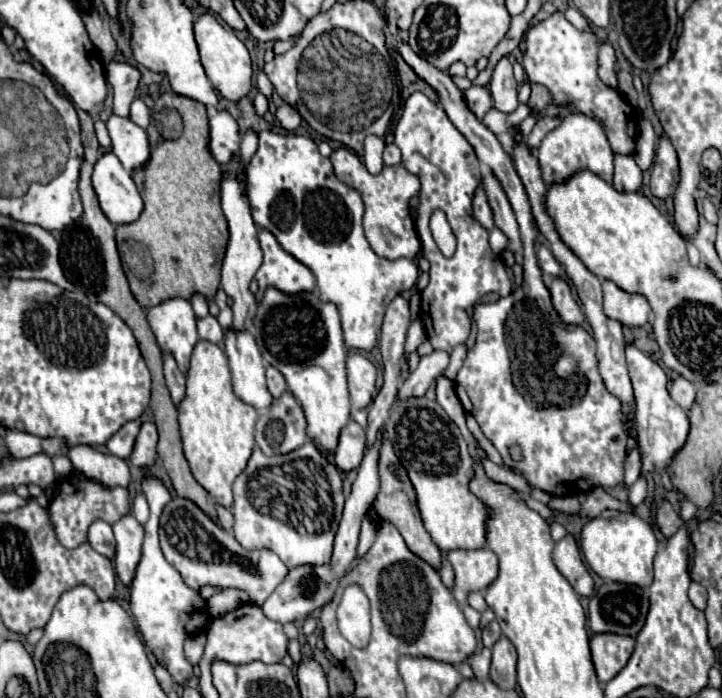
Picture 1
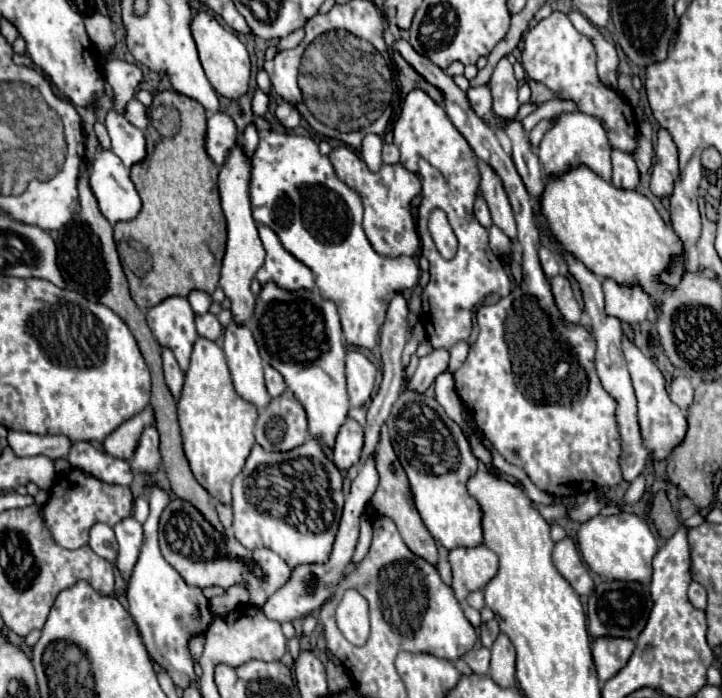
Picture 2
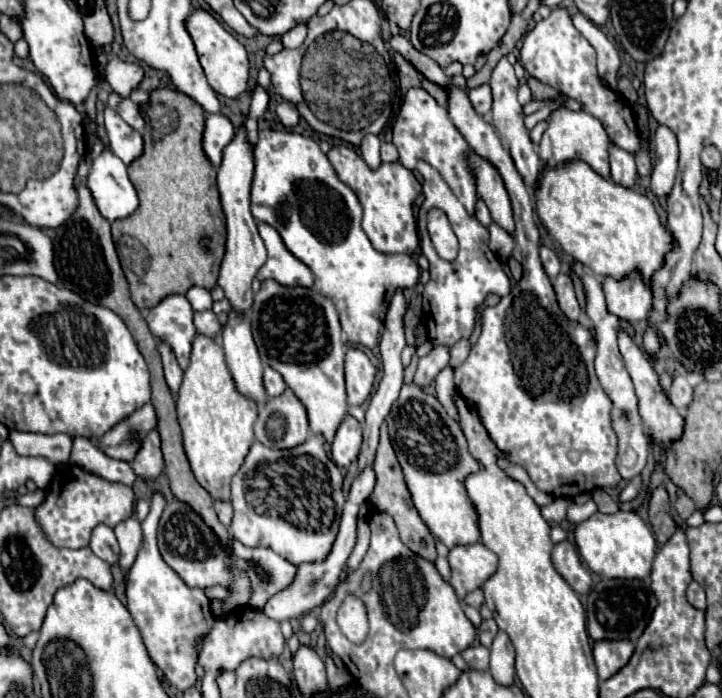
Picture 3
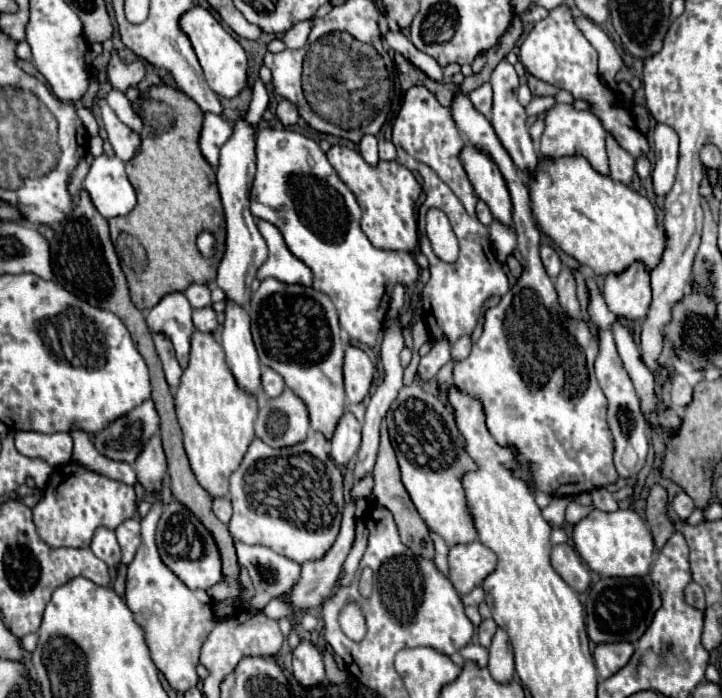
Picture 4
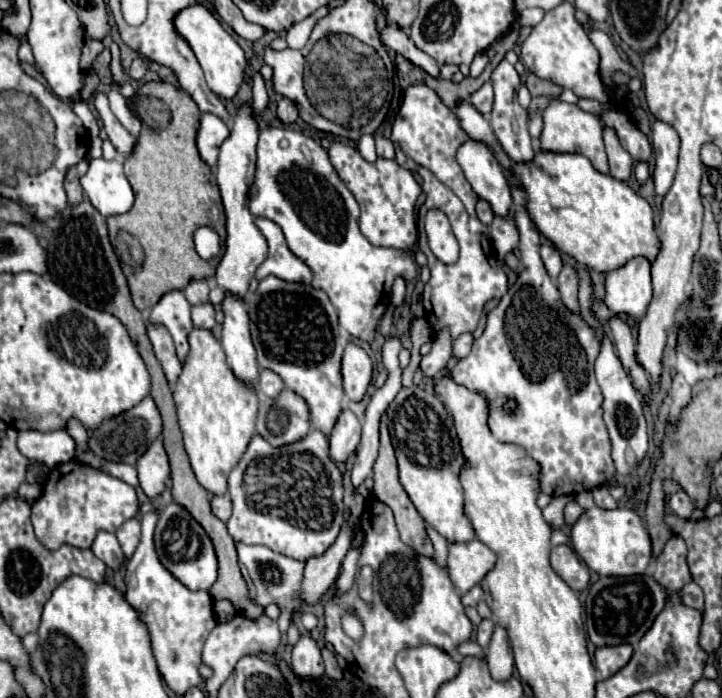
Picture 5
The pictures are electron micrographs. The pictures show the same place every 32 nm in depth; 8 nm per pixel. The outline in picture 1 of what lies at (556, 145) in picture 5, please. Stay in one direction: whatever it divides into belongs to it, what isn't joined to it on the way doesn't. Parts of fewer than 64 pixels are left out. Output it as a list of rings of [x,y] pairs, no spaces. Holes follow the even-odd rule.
[[[580,112],[562,116],[560,126],[556,126],[552,132],[546,134],[538,148],[538,162],[542,168],[542,178],[546,184],[564,182],[570,174],[586,168],[594,174],[598,174],[608,184],[612,182],[612,148],[608,144],[608,138],[604,134],[604,128],[598,120],[584,116]]]

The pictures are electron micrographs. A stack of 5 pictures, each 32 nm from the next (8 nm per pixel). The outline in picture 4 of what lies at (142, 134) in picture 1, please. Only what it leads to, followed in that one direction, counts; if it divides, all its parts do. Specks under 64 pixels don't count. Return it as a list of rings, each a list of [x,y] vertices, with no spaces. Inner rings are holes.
[[[98,98],[96,100],[102,112],[102,120],[104,120],[104,128],[108,132],[108,140],[116,152],[116,156],[120,156],[122,160],[130,160],[136,150],[140,148],[140,136],[134,134],[132,130],[128,130],[118,118],[116,114],[110,110],[106,98]]]

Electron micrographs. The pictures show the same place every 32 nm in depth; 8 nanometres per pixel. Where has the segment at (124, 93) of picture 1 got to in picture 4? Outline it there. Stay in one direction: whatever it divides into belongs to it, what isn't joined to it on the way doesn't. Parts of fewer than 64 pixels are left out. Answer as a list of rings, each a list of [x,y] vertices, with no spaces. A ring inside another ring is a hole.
[[[140,58],[128,66],[124,66],[122,62],[110,62],[108,78],[116,90],[124,92],[128,86],[136,86],[144,78],[144,62]]]

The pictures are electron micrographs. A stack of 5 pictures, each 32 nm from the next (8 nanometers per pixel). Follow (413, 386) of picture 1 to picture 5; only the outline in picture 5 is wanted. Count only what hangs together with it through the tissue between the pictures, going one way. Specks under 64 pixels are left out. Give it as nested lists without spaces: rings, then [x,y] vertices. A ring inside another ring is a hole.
[[[442,328],[442,330],[436,334],[434,342],[432,342],[430,354],[422,358],[420,368],[424,370],[424,374],[426,374],[428,378],[434,378],[434,376],[448,364],[450,356],[452,356],[452,336],[450,336],[448,328]]]

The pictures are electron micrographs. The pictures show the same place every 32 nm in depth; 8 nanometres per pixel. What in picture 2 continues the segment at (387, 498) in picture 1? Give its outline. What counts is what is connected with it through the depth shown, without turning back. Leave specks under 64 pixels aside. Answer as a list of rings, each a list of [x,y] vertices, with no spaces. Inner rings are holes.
[[[382,426],[380,430],[380,444],[376,448],[376,470],[378,470],[378,476],[380,476],[380,482],[378,482],[378,488],[372,496],[372,508],[378,512],[378,514],[384,514],[388,518],[394,520],[404,544],[420,558],[428,560],[430,564],[436,564],[438,560],[438,552],[436,552],[436,540],[432,538],[432,534],[428,532],[428,528],[424,526],[416,506],[414,506],[414,500],[412,500],[412,492],[408,488],[408,480],[406,480],[406,474],[392,450],[392,444],[390,444],[390,436],[388,436],[388,428]]]

